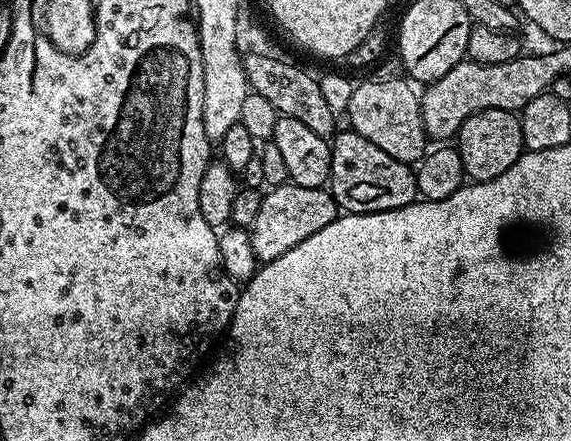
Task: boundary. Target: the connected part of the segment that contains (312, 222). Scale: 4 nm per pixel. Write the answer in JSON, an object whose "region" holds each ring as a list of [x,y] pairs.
{"region":[[[289,183],[271,186],[267,192],[261,196],[258,215],[254,215],[254,223],[250,226],[257,262],[267,263],[286,255],[286,251],[290,251],[290,247],[298,247],[298,243],[302,243],[302,239],[310,239],[310,235],[322,231],[322,227],[326,227],[326,223],[334,223],[334,219],[338,216],[336,200],[332,198],[332,194],[327,188],[298,187]]]}

